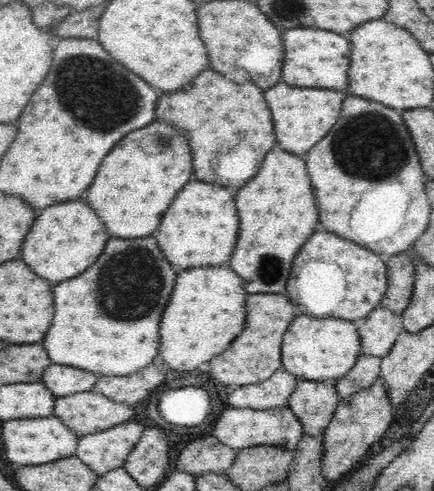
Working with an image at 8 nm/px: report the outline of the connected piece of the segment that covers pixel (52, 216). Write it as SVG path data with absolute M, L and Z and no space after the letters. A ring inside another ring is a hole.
M84 201L61 202L39 211L39 217L23 243L20 258L39 277L59 283L81 275L87 267L91 267L103 253L109 238L105 231L105 224L89 204Z

